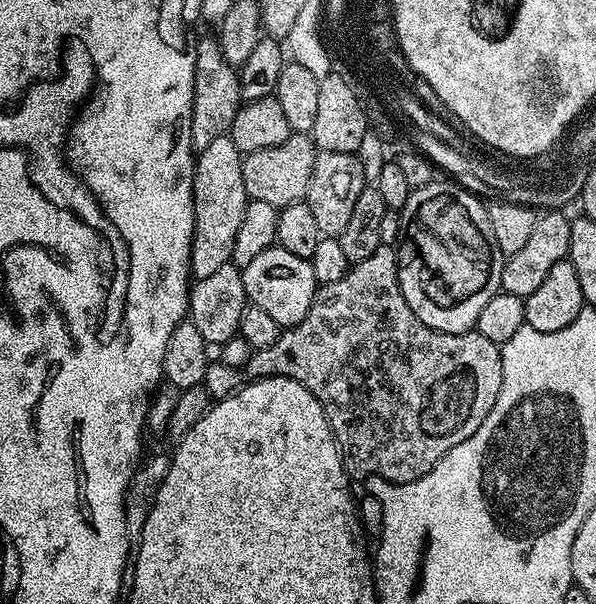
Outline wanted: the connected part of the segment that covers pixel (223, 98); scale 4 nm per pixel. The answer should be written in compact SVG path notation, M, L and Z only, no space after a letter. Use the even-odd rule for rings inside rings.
M214 35L207 36L195 49L195 81L191 103L191 145L196 150L209 146L209 142L228 135L233 118L241 107L239 73L236 65L229 64L221 54L221 46Z

